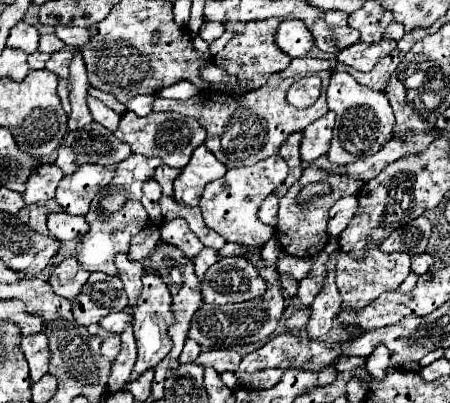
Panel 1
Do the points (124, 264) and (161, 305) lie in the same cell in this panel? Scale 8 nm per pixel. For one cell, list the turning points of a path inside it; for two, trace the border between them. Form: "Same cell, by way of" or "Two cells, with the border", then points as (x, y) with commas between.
Two cells, with the border (131, 312), (133, 309), (133, 304), (135, 304), (136, 299), (139, 297), (142, 288), (141, 278), (143, 272), (146, 269)

